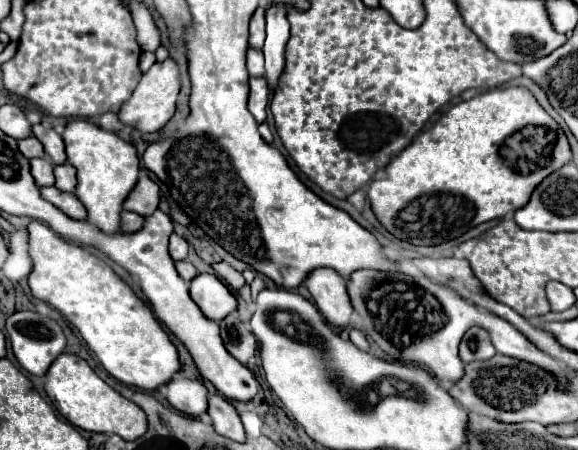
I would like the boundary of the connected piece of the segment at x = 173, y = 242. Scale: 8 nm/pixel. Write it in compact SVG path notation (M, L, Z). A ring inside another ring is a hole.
M172 234L170 236L170 256L172 256L172 260L186 260L186 254L188 254L188 242L182 236Z

